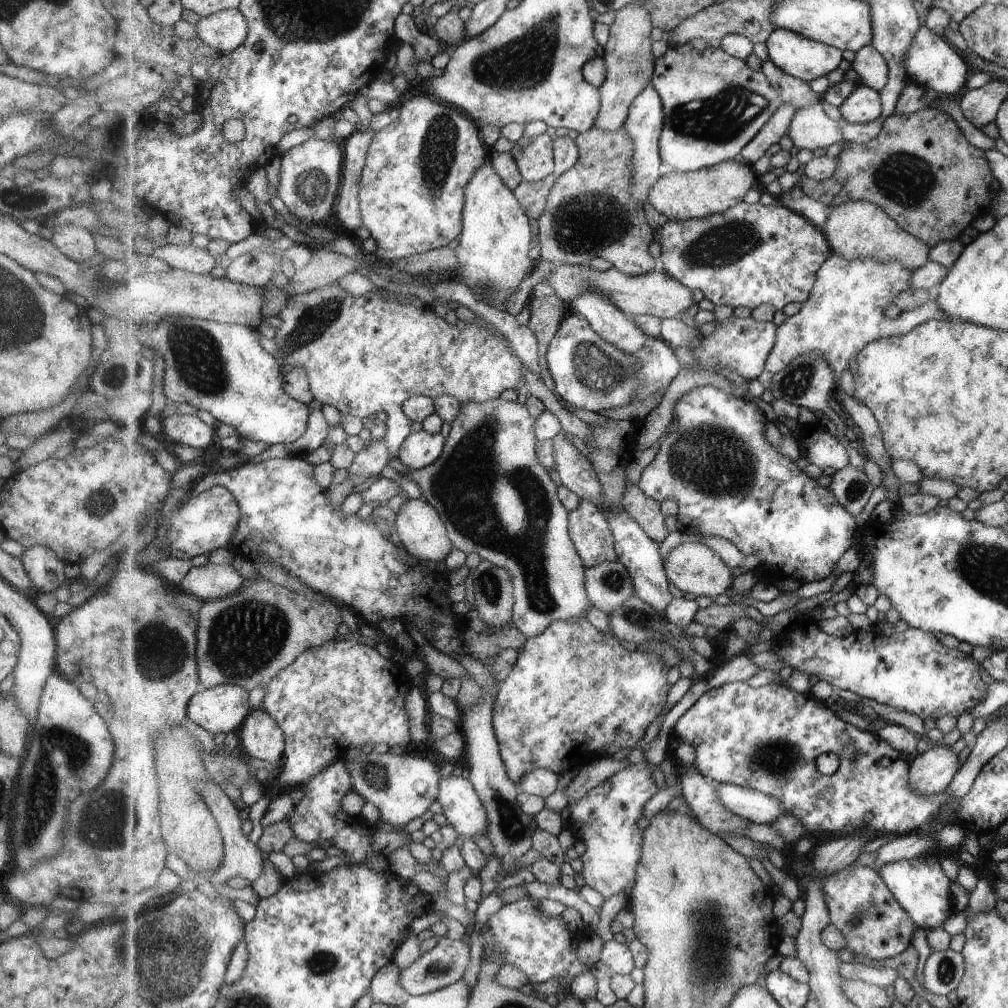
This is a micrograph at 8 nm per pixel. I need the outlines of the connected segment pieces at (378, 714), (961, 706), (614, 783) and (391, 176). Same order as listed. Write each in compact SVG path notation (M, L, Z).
M350 617L352 628L345 630L344 634L333 641L326 642L323 646L306 650L301 657L285 670L282 670L267 686L266 697L264 698L264 708L276 718L279 726L282 726L283 732L286 734L286 758L282 764L281 790L299 788L308 778L319 774L319 771L326 769L333 761L345 757L347 751L351 748L371 748L383 750L384 748L395 746L395 744L409 744L411 740L411 728L409 728L409 716L405 710L405 696L407 692L414 687L411 681L411 672L409 666L393 661L391 658L383 658L375 646L369 647L361 641L356 628L362 622L357 617Z
M811 614L798 622L794 622L781 635L784 637L780 639L780 642L777 642L777 645L773 650L780 654L780 657L784 660L784 663L787 664L787 666L789 665L791 668L803 671L808 676L811 674L811 676L817 676L819 680L827 681L833 686L835 691L839 689L850 690L862 698L870 698L878 703L892 706L895 709L917 714L921 720L925 720L925 718L933 718L933 720L936 721L937 719L947 715L953 715L955 718L959 718L959 716L963 716L965 712L971 712L971 710L973 710L973 708L975 708L975 706L977 706L977 704L987 696L988 684L985 683L985 680L981 680L982 665L977 662L973 656L965 654L961 652L961 650L947 648L937 640L937 636L934 636L933 633L916 629L915 627L910 626L902 633L895 632L893 633L893 636L881 635L878 631L872 629L871 631L853 630L853 632L847 637L836 638L835 636L825 634L825 632L823 632L823 630L821 630L817 625L817 618Z
M647 761L641 762L641 764L631 763L599 786L591 789L579 800L569 799L569 805L572 805L571 816L569 823L565 826L567 830L571 831L575 840L579 838L586 846L586 851L580 856L584 865L581 874L586 884L598 890L606 899L624 892L626 900L629 901L630 894L638 881L637 868L642 860L644 830L637 828L637 820L643 817L643 806L660 790L651 776L651 766L649 765Z
M428 92L426 94L417 94L415 97L401 101L398 104L398 107L400 109L400 116L397 122L393 125L389 125L386 129L380 130L377 133L375 140L371 143L364 173L362 174L363 187L361 187L360 190L363 226L370 231L372 238L377 244L377 250L372 254L382 263L395 262L396 260L413 256L414 254L429 253L432 250L445 247L447 244L451 244L451 240L459 238L464 227L463 213L466 204L466 186L474 177L477 170L483 166L483 163L490 159L489 154L491 153L490 148L483 143L480 133L480 125L477 121L474 121L461 110L442 103L437 97Z

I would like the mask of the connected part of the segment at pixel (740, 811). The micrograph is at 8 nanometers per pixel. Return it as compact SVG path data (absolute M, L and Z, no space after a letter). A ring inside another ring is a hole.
M719 783L719 794L724 804L723 807L731 809L736 815L743 815L743 818L748 818L753 823L771 825L779 817L789 815L786 814L786 806L777 797L772 797L760 790L731 785L729 783Z

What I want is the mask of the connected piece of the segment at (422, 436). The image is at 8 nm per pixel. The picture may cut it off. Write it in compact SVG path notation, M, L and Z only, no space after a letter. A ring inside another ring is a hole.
M413 431L401 445L398 458L406 468L419 470L437 461L445 445L446 438L440 433Z

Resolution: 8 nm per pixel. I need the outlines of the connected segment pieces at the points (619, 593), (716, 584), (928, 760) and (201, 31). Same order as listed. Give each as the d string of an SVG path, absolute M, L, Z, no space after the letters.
M619 560L586 567L585 580L592 604L607 614L637 595L630 572Z
M699 542L682 543L672 549L664 560L669 582L680 591L694 596L715 598L733 588L733 569L729 568L715 550Z
M938 742L931 743L926 752L919 755L910 764L910 785L918 792L919 795L931 796L934 794L942 793L947 790L951 781L959 770L959 758L957 754L951 750L951 747Z
M225 9L202 17L197 22L198 36L219 54L237 50L250 32L250 24L241 9Z

